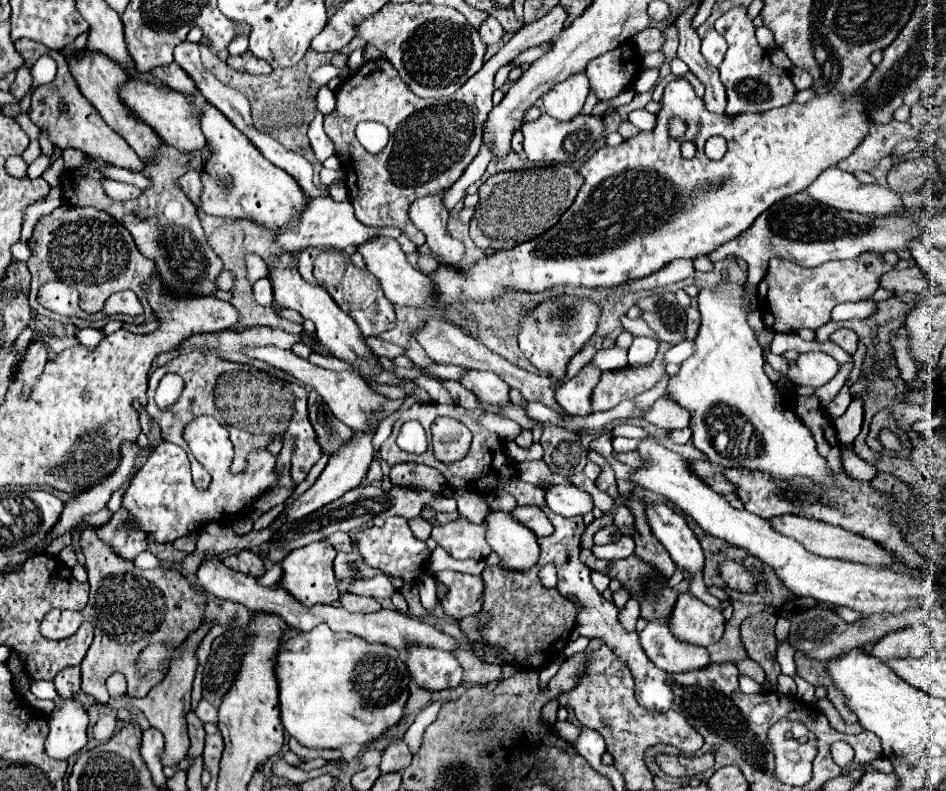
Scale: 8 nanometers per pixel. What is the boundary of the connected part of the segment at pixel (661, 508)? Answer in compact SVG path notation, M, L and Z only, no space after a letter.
M651 504L645 508L645 514L651 532L669 550L677 568L687 572L685 580L689 580L693 572L703 570L701 544L681 514L667 504Z

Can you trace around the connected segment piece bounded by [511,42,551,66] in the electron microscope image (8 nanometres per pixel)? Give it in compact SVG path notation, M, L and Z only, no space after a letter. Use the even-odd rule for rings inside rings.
M551 42L549 44L541 44L541 46L535 46L535 48L529 48L529 50L525 50L525 52L521 52L511 64L515 64L515 66L521 66L521 64L531 64L531 62L535 62L539 56L543 56L547 50L551 48Z

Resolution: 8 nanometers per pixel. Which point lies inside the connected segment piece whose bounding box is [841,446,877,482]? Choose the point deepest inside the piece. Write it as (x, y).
(854, 467)

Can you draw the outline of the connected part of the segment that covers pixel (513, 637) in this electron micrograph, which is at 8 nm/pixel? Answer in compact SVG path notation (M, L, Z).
M487 566L483 570L485 582L485 602L483 610L491 614L489 626L479 632L477 616L467 616L461 620L461 630L467 634L469 642L485 638L491 646L501 646L507 664L517 664L523 668L539 670L557 660L569 642L569 636L575 628L575 618L579 614L579 606L563 598L557 590L545 588L537 576L539 568L519 572L497 566Z

